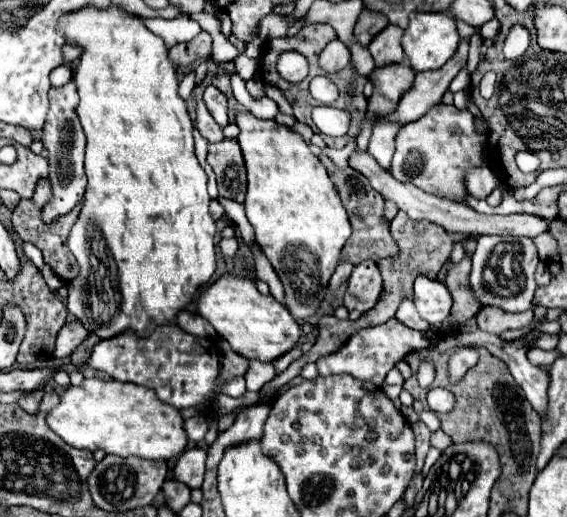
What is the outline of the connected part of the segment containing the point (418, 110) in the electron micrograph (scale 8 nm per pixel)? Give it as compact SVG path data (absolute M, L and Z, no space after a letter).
M461 39L459 49L451 57L451 61L447 61L439 71L423 71L423 73L415 75L413 87L399 101L397 111L387 115L385 119L379 119L377 123L381 123L381 121L409 123L413 119L423 117L431 107L441 103L441 97L449 89L449 83L455 79L455 75L467 63L467 49L469 49L469 41Z

